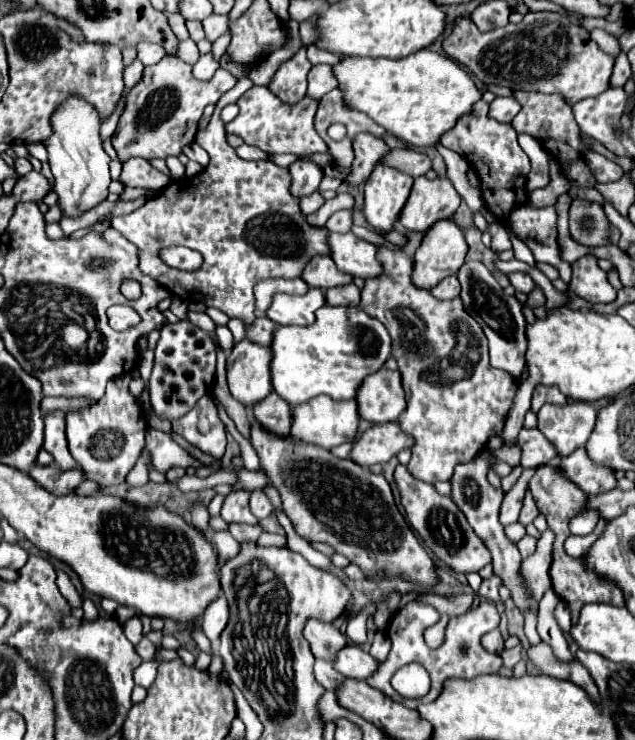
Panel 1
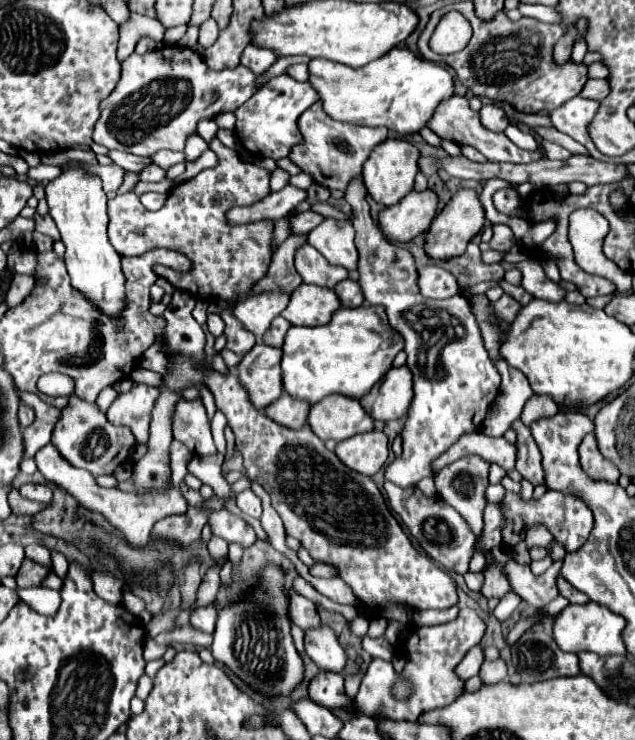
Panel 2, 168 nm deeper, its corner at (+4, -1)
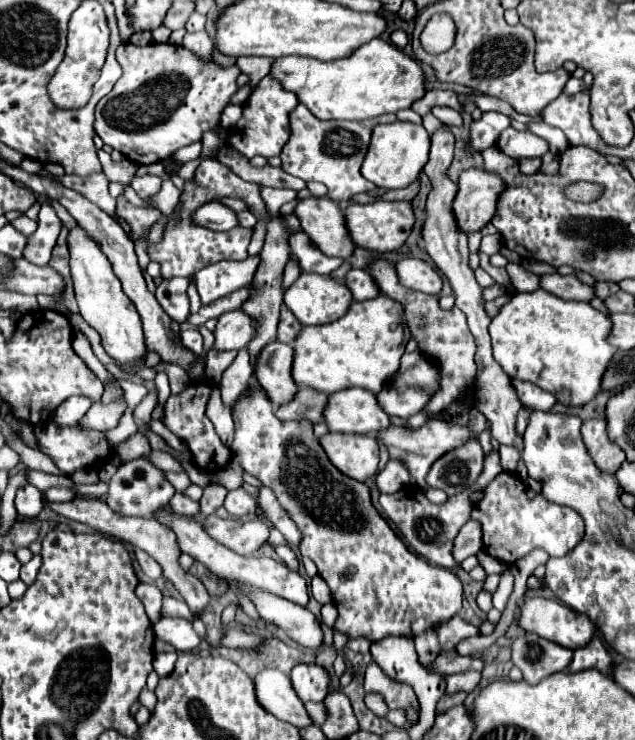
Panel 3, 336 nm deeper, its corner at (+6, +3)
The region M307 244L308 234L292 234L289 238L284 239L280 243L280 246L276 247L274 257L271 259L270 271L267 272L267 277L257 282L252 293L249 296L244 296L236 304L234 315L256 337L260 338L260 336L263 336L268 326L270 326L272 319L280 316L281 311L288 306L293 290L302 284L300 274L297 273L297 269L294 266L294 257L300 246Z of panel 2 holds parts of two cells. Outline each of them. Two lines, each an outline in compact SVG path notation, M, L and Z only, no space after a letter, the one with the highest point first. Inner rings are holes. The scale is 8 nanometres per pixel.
M292 234L276 247L271 259L270 271L267 277L257 282L252 290L256 292L282 291L292 293L302 284L300 274L294 266L294 257L300 246L308 244L308 234Z
M282 291L250 293L236 304L234 315L247 330L260 338L272 319L280 316L281 311L288 306L290 298L291 293Z

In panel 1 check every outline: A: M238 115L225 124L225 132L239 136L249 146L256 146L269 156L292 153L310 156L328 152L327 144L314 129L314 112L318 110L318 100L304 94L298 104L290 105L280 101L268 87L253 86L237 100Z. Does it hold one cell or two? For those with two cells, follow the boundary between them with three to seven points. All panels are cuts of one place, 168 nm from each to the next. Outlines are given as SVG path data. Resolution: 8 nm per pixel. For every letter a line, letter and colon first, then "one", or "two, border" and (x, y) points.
A: one

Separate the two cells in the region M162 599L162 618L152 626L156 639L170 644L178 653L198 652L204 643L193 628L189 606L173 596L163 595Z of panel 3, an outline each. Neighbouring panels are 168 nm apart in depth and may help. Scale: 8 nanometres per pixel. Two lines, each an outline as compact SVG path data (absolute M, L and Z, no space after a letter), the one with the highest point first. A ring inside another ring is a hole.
M164 596L162 598L162 606L160 613L162 617L180 617L186 618L189 621L194 621L193 613L189 610L189 606L186 605L186 602L180 601L173 596Z
M162 617L152 628L156 639L170 644L178 653L198 652L204 644L186 618Z

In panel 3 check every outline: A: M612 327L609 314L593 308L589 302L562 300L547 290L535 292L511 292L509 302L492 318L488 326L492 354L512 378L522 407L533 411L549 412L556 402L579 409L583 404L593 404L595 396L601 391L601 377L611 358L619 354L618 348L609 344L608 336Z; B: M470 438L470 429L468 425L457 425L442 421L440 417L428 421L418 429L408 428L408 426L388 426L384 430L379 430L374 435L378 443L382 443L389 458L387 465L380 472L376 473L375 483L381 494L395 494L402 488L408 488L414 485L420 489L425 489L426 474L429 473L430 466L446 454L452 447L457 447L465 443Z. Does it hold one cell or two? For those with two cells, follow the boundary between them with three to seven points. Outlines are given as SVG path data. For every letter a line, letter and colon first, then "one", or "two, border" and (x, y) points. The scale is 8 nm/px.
A: two, border (512, 381), (529, 381), (548, 391), (556, 401)
B: two, border (391, 459), (397, 459), (405, 466), (408, 471), (410, 484)

